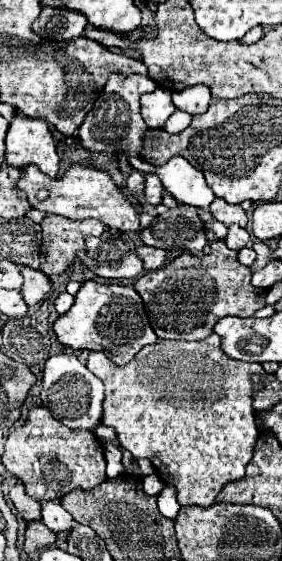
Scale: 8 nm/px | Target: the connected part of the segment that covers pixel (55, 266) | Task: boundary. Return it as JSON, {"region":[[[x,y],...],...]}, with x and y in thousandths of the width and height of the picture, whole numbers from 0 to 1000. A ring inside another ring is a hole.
{"region":[[[163,381],[142,403],[142,481],[184,499],[248,481],[270,453],[305,442],[305,421],[355,421],[369,414],[369,399],[348,392],[248,392],[199,381]]]}

